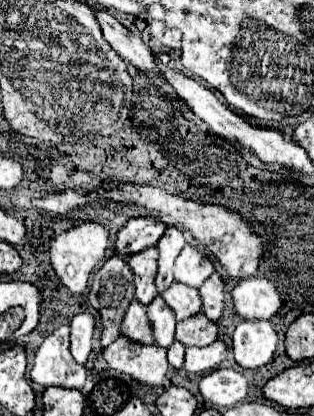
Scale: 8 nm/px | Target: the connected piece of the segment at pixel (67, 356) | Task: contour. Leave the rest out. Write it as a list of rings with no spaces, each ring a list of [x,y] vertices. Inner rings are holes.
[[[61,325],[51,335],[45,337],[37,349],[31,379],[41,387],[67,387],[83,389],[87,379],[85,365],[79,365],[69,351],[69,325]]]

